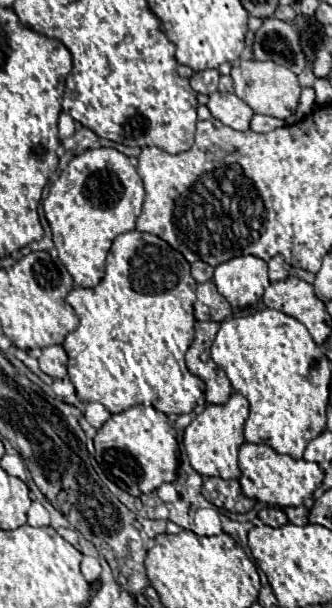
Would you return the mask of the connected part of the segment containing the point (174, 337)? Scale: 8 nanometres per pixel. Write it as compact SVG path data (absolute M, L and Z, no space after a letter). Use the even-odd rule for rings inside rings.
M130 230L130 232L120 234L120 236L112 242L112 248L110 248L108 258L106 258L106 266L108 266L108 274L102 278L102 282L100 282L96 288L92 288L92 290L88 290L88 288L74 288L74 290L66 296L66 302L74 308L74 312L76 312L78 318L80 318L78 328L76 328L74 332L70 332L70 334L66 336L66 340L64 340L64 344L62 344L64 350L66 350L66 354L68 354L68 358L70 358L70 360L68 360L68 376L70 376L74 388L76 388L76 392L78 392L78 398L80 398L82 402L90 402L90 400L92 400L92 402L100 402L100 404L106 406L106 410L112 412L112 414L124 412L124 410L128 410L128 408L132 408L132 406L138 406L138 404L142 404L142 406L152 406L156 410L164 412L164 414L190 414L190 412L198 406L198 400L204 398L204 388L206 388L206 384L204 384L200 378L196 378L196 376L186 368L186 364L184 364L184 354L186 354L188 346L190 346L192 340L194 340L194 324L196 324L192 304L194 304L196 300L197 283L194 282L194 278L190 276L190 264L188 264L188 260L186 260L178 250L174 250L170 244L166 244L164 240L160 240L158 236L154 236L154 234L144 234L144 232L138 232L138 230Z

